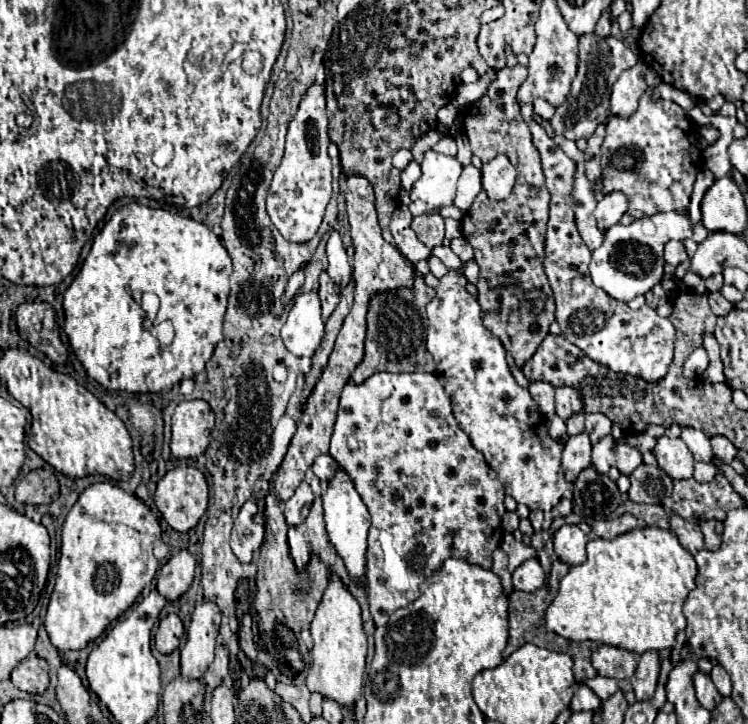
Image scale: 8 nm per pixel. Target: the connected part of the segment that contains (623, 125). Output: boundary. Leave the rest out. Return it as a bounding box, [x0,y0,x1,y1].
[602,69,702,219]

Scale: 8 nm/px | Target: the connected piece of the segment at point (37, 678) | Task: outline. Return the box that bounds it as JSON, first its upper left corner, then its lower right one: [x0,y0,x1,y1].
[12,653,48,693]

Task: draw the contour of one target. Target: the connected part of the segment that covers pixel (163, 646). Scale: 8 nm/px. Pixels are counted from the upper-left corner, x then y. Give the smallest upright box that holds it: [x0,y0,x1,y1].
[154,613,184,653]

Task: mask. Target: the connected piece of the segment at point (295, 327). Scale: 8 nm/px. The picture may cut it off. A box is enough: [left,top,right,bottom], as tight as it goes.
[282,293,324,357]

